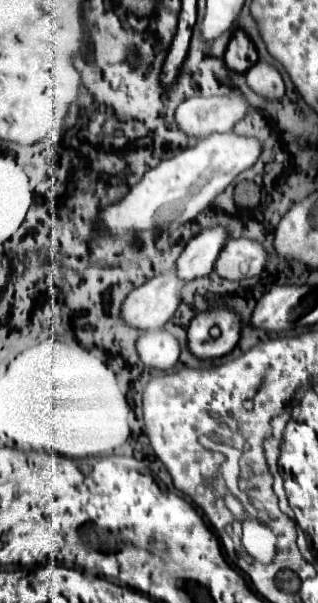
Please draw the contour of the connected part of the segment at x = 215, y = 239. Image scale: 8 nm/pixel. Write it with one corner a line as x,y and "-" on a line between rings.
212,226
194,236
176,262
178,276
182,276
182,280
194,280
210,274
228,238
230,232
226,226

